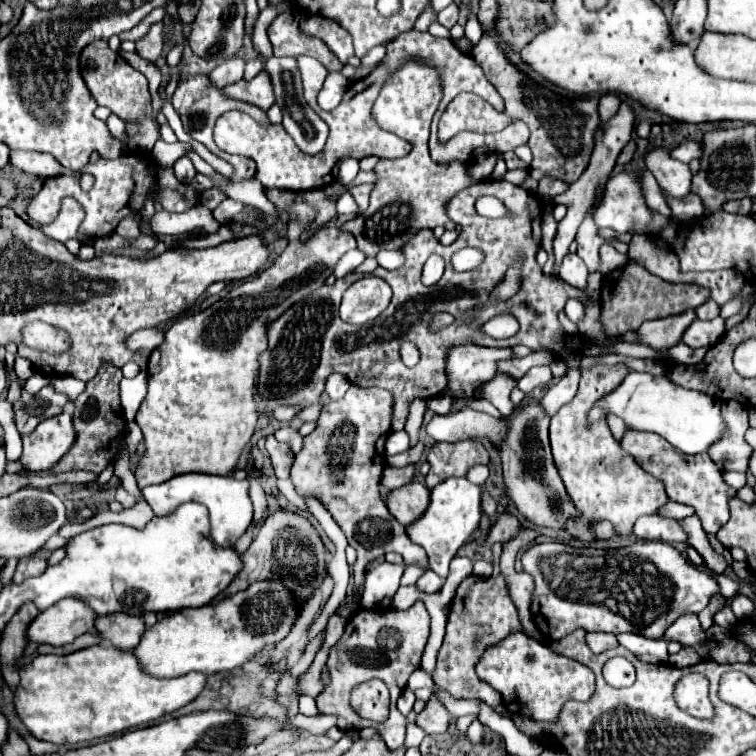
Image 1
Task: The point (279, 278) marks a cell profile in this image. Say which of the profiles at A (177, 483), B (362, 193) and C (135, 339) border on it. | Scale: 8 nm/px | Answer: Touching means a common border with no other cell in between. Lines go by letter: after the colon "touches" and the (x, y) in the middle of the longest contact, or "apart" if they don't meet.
A: touches (187, 473)
B: apart
C: touches (162, 340)

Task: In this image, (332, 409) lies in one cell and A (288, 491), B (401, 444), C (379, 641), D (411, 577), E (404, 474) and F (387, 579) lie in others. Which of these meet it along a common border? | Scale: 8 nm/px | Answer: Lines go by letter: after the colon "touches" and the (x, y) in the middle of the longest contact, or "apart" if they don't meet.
A: touches (296, 490)
B: touches (385, 443)
C: touches (353, 614)
D: touches (417, 564)
E: touches (382, 475)
F: touches (365, 577)

